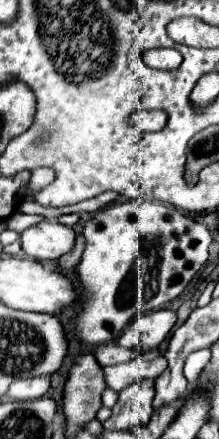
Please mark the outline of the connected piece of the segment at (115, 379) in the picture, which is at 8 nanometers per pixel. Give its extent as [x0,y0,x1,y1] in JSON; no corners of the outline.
[104,358,168,392]

